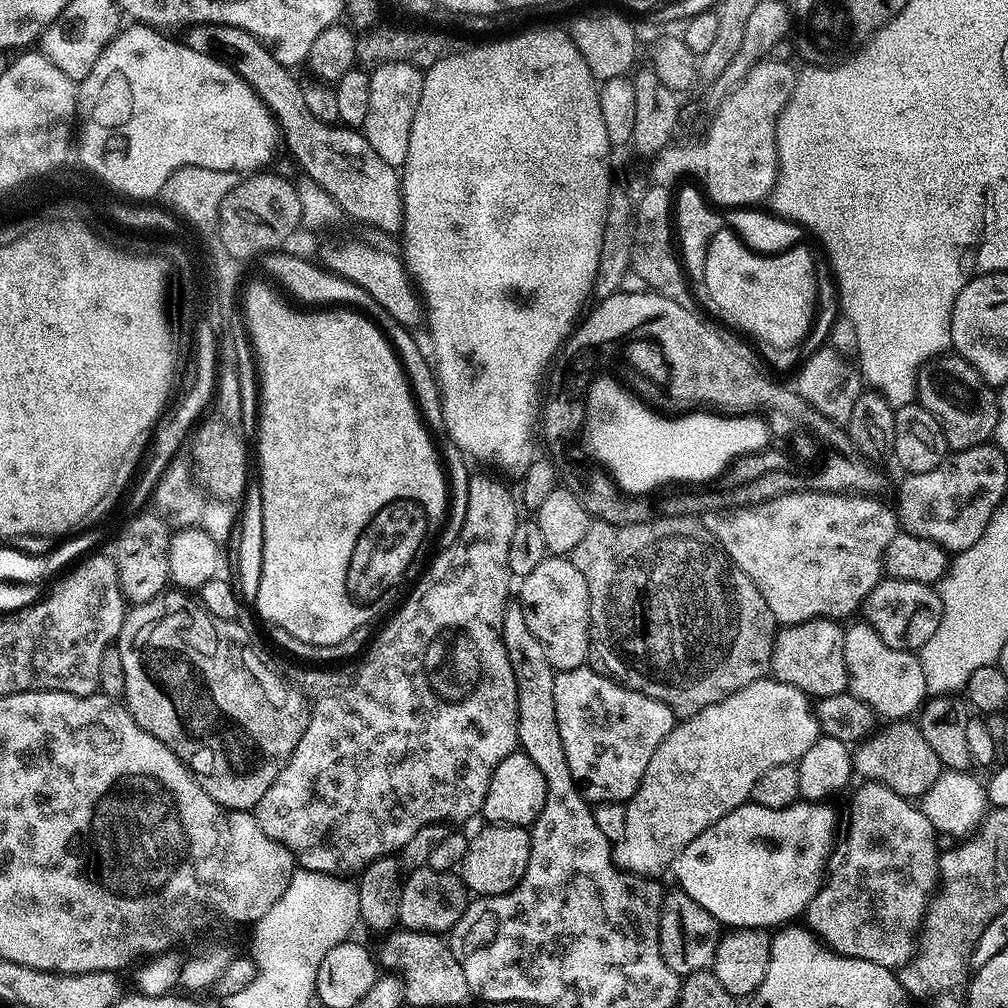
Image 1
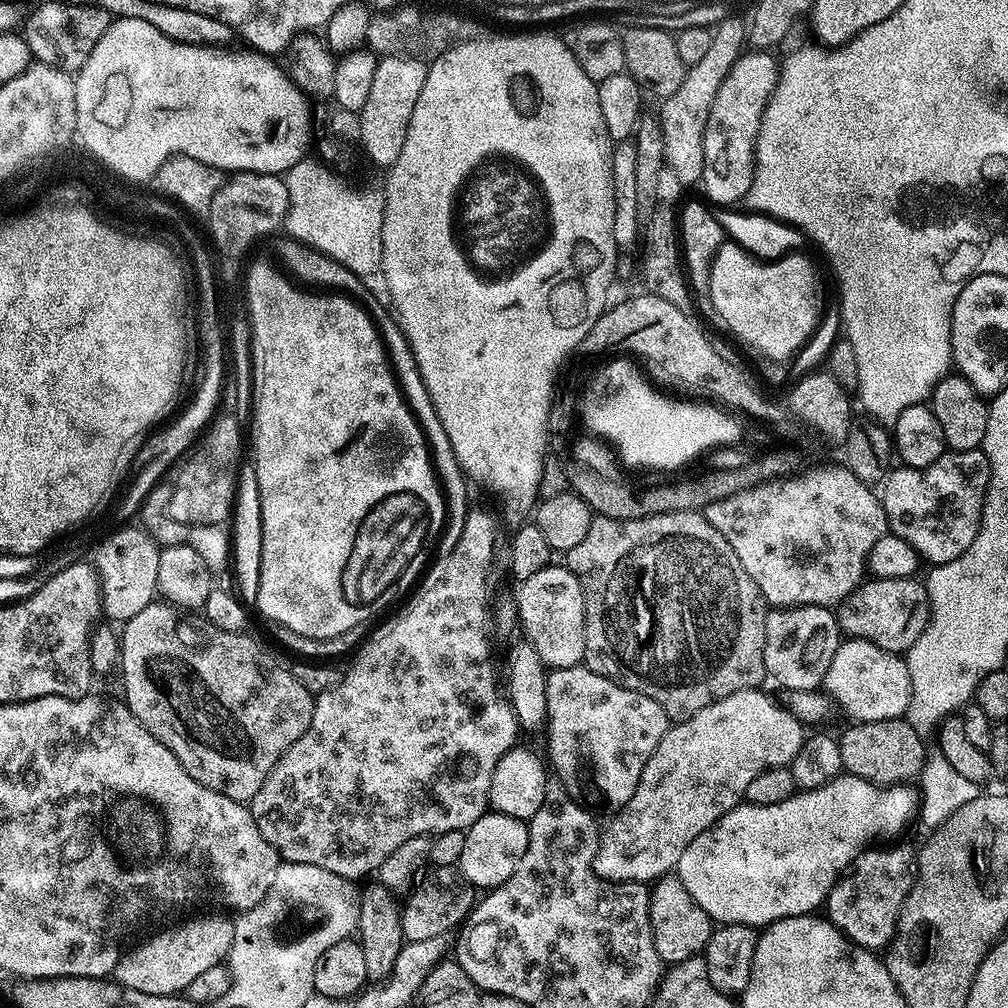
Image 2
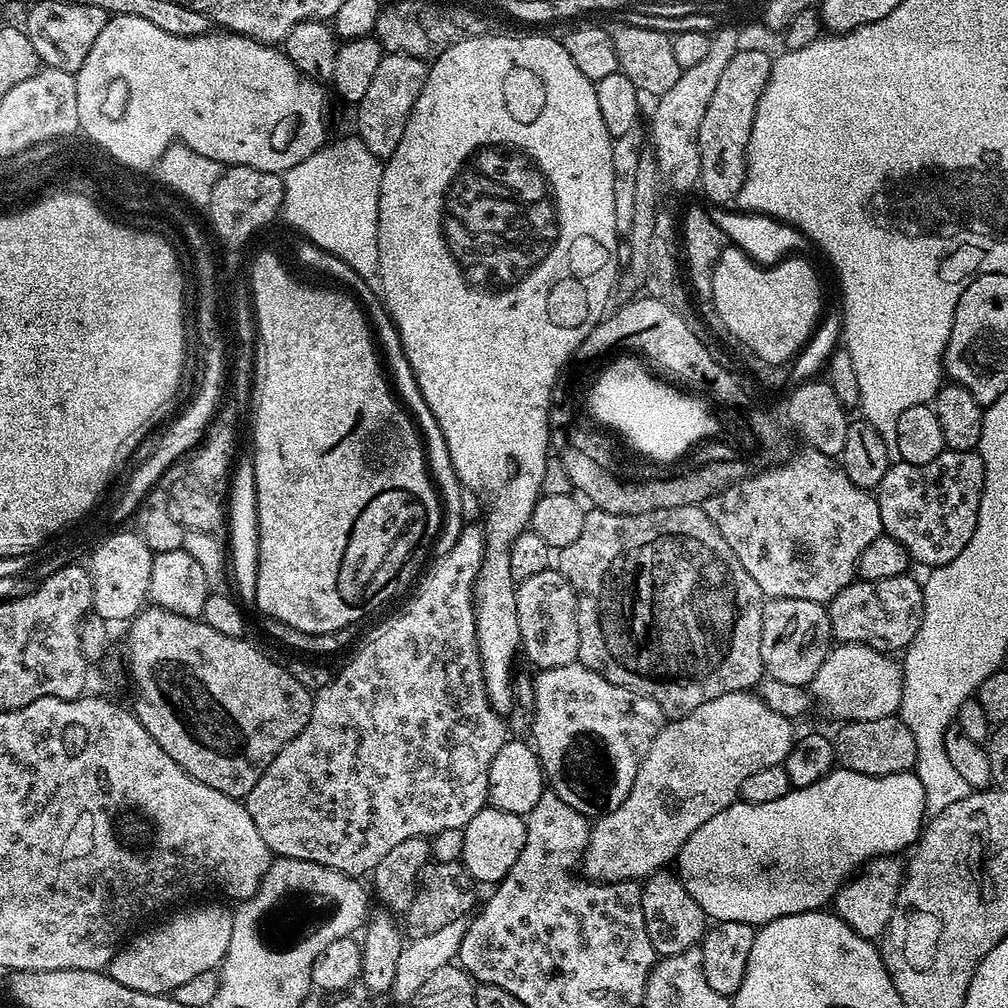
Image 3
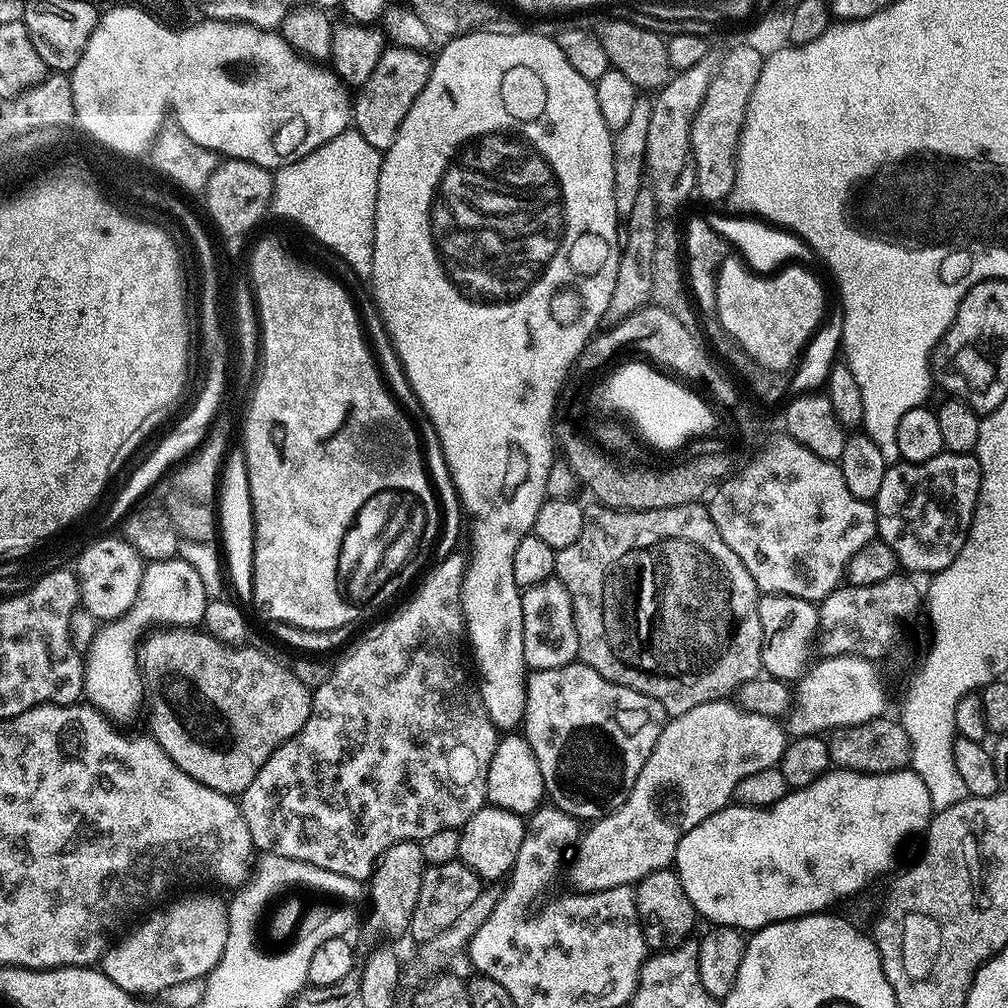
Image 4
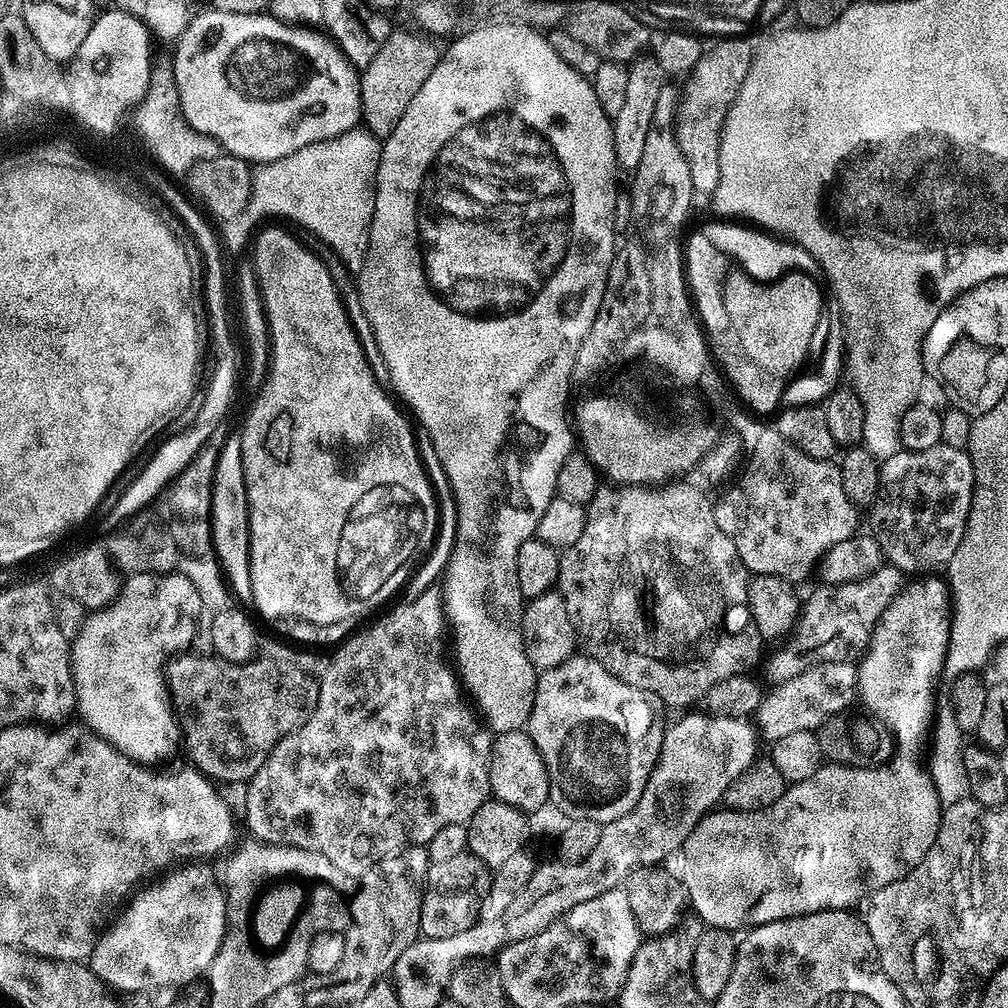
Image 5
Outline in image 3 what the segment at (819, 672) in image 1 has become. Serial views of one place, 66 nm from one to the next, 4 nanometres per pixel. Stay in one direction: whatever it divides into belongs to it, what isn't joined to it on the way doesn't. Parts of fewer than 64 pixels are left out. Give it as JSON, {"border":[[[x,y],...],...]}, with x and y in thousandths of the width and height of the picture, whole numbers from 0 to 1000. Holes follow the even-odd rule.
{"border":[[[796,593],[759,594],[756,605],[756,657],[759,668],[765,674],[797,681],[805,680],[808,669],[812,669],[812,663],[815,661],[826,639],[825,615],[821,612],[818,600]]]}

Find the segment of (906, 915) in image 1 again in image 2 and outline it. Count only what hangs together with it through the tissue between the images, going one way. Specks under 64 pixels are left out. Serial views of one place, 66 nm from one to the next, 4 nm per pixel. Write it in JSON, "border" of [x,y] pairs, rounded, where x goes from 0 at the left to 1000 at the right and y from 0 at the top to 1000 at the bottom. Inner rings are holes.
{"border":[[[897,837],[890,841],[864,841],[854,844],[821,885],[819,912],[851,939],[877,942],[891,928],[893,905],[905,885],[907,845]]]}

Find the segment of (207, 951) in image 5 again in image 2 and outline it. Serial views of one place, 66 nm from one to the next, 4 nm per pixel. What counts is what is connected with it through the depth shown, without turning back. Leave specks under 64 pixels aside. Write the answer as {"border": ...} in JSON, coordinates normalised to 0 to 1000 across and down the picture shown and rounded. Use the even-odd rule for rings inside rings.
{"border":[[[198,909],[176,921],[166,921],[159,923],[164,925],[151,927],[156,929],[148,928],[144,937],[136,936],[130,943],[120,947],[113,965],[114,975],[120,980],[137,982],[137,986],[173,988],[182,985],[196,966],[225,953],[232,935],[232,916],[229,912],[225,913],[222,909]]]}

